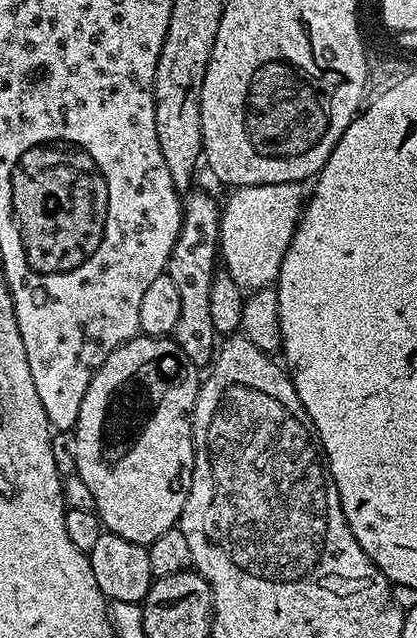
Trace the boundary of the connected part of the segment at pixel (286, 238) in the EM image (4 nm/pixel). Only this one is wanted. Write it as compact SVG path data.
M300 182L283 184L259 184L258 186L238 186L232 191L229 203L224 203L221 211L221 240L219 258L223 268L241 286L242 291L252 292L265 286L273 286L281 277L281 265L291 244L301 211L307 202L307 190Z

